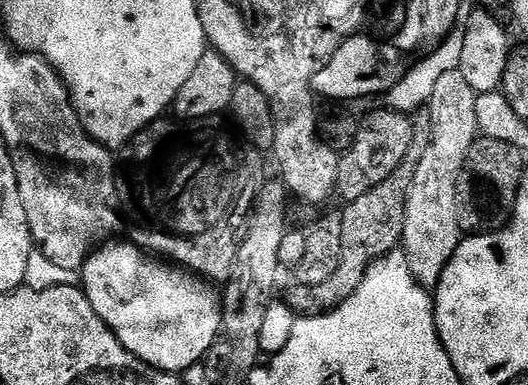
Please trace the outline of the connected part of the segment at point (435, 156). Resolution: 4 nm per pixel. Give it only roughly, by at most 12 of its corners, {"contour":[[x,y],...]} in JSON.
{"contour":[[440,77],[430,143],[406,189],[400,249],[437,287],[463,231],[460,179],[479,137],[472,84]]}

